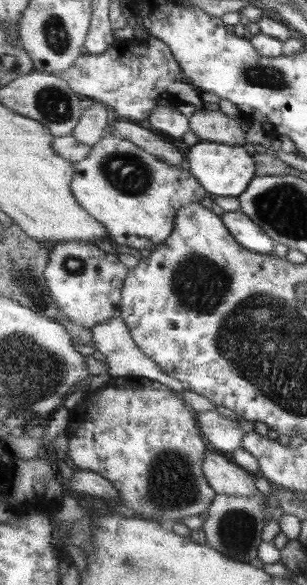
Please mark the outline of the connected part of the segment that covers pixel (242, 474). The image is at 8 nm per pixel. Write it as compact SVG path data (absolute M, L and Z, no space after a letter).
M207 450L205 454L205 475L218 494L229 496L259 496L261 489L257 487L257 477L235 460L222 455L219 451Z

